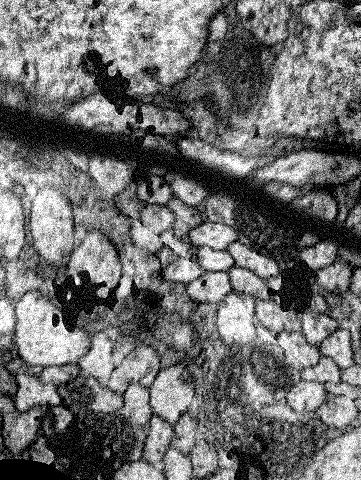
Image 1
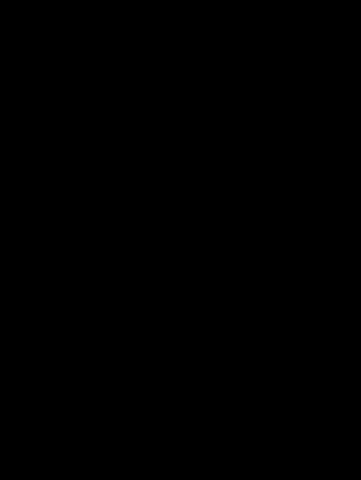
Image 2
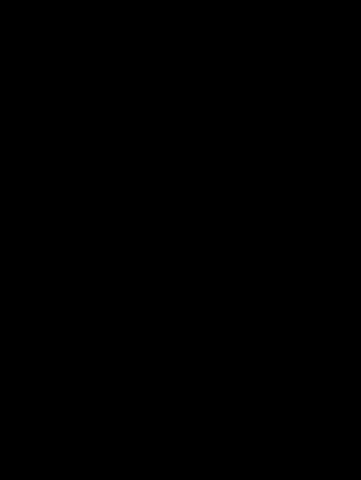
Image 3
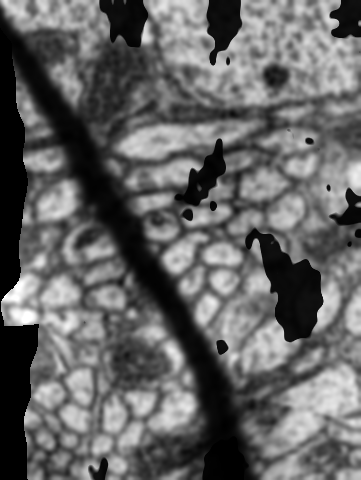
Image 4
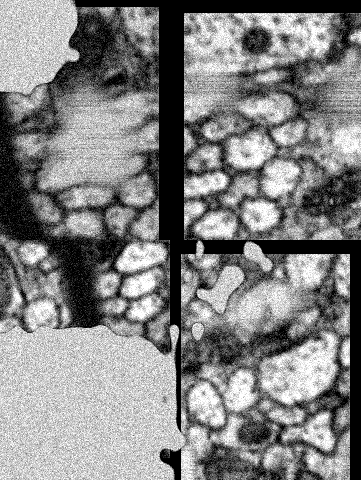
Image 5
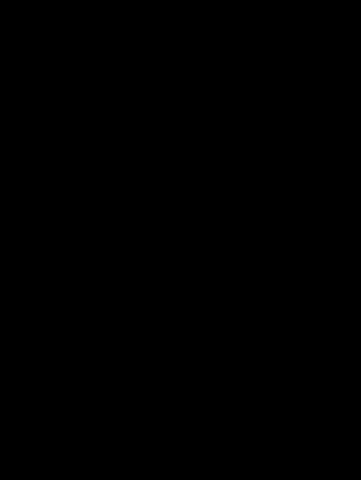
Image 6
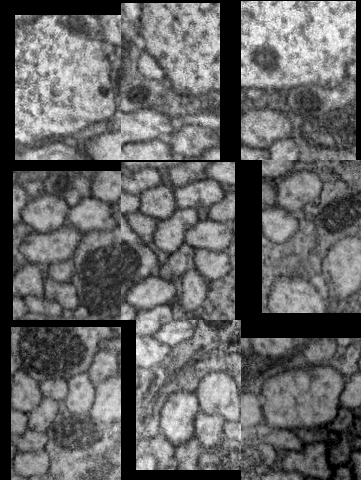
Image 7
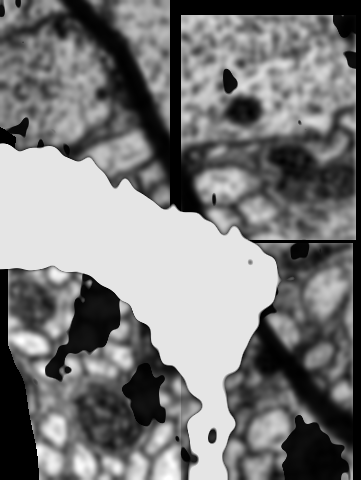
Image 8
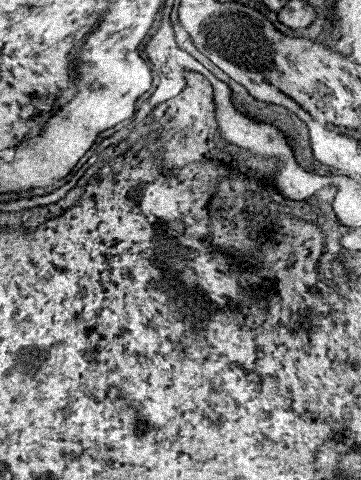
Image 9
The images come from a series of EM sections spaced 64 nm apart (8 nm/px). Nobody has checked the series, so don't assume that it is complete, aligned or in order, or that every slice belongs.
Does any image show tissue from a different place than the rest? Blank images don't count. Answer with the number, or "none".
9

